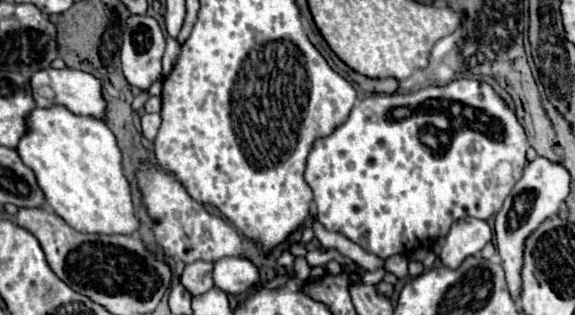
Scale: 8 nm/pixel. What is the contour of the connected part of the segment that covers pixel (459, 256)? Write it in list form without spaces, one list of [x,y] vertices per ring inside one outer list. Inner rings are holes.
[[[473,217],[455,221],[439,253],[441,263],[451,269],[457,269],[465,257],[477,255],[489,241],[491,241],[491,227],[485,221]]]

